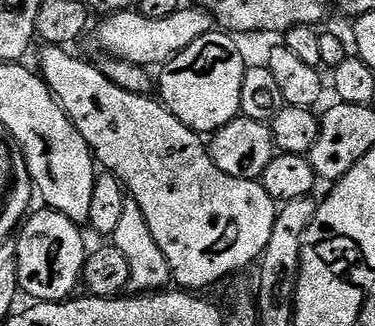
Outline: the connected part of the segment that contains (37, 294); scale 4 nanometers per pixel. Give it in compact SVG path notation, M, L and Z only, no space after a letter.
M42 209L22 224L17 238L17 277L19 289L31 301L61 303L76 294L83 277L83 262L87 260L89 247L83 244L80 224L69 221L61 213Z

